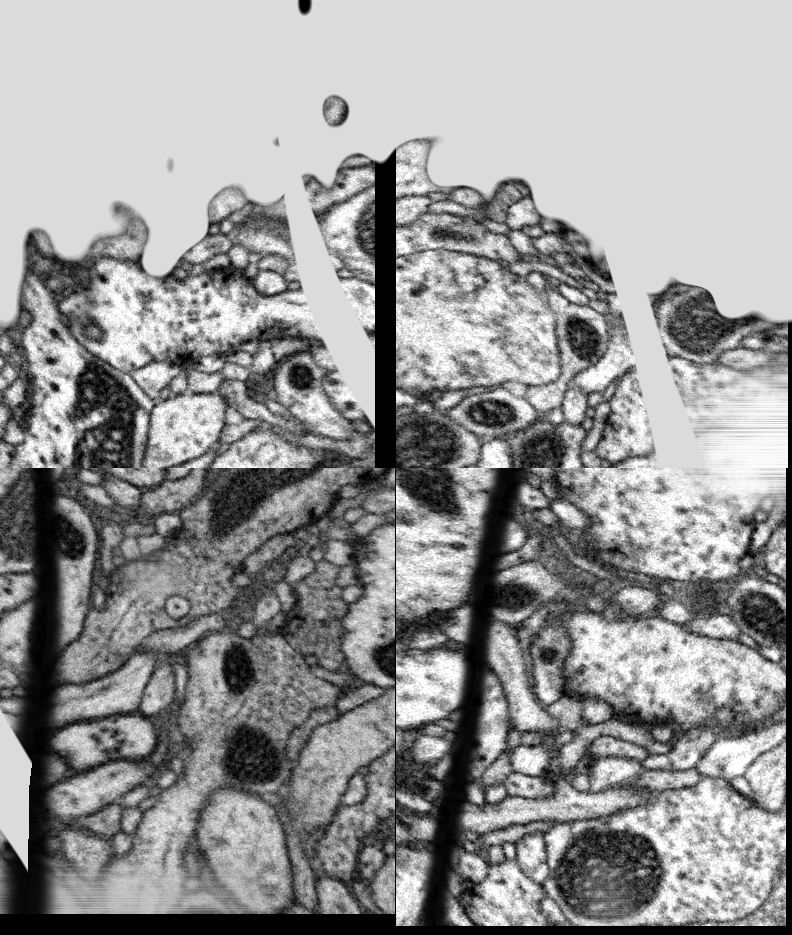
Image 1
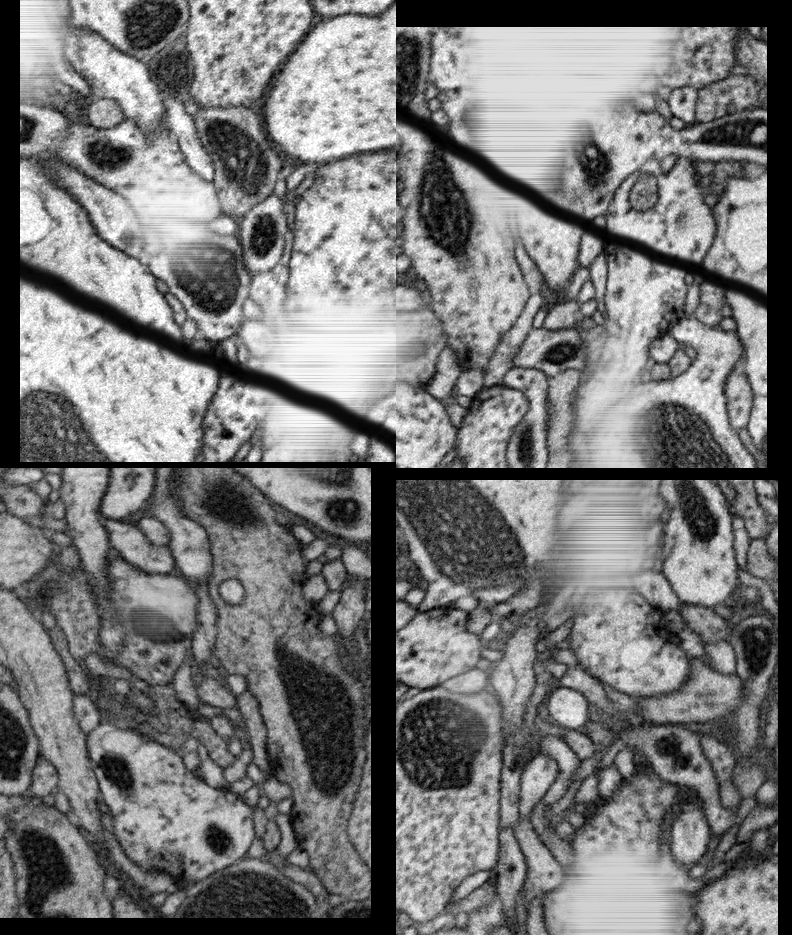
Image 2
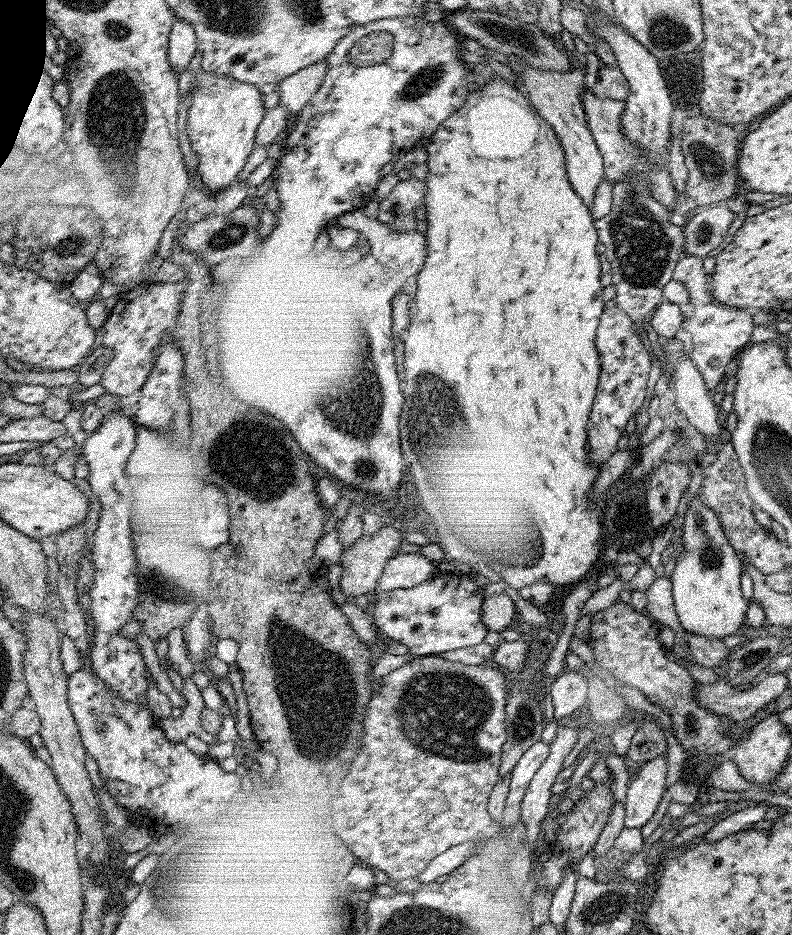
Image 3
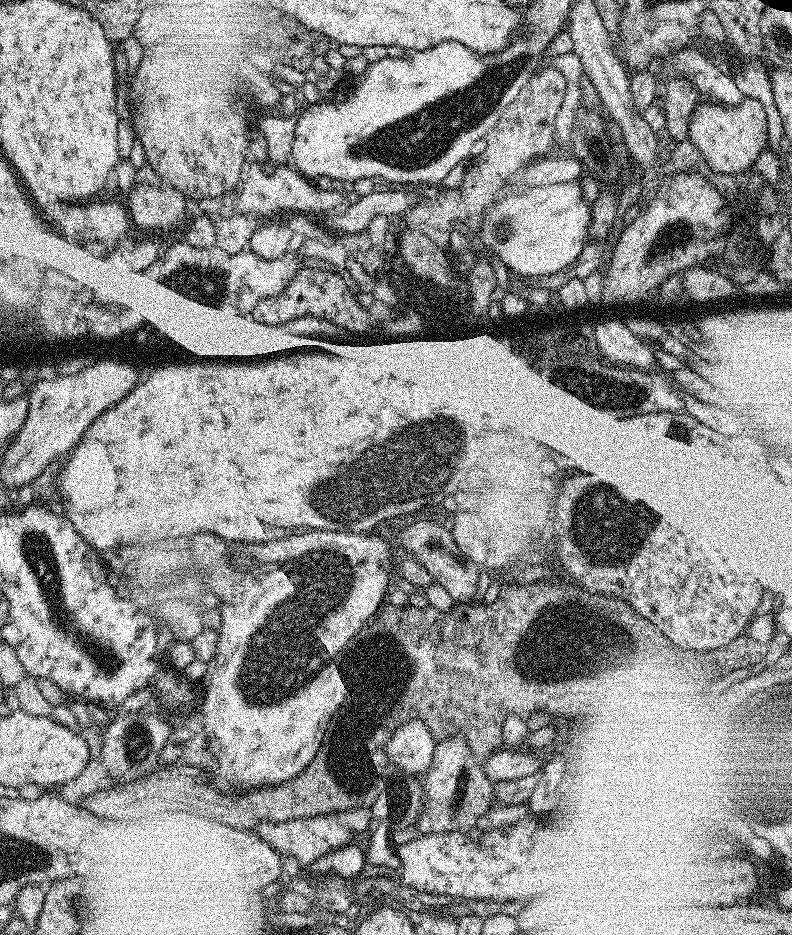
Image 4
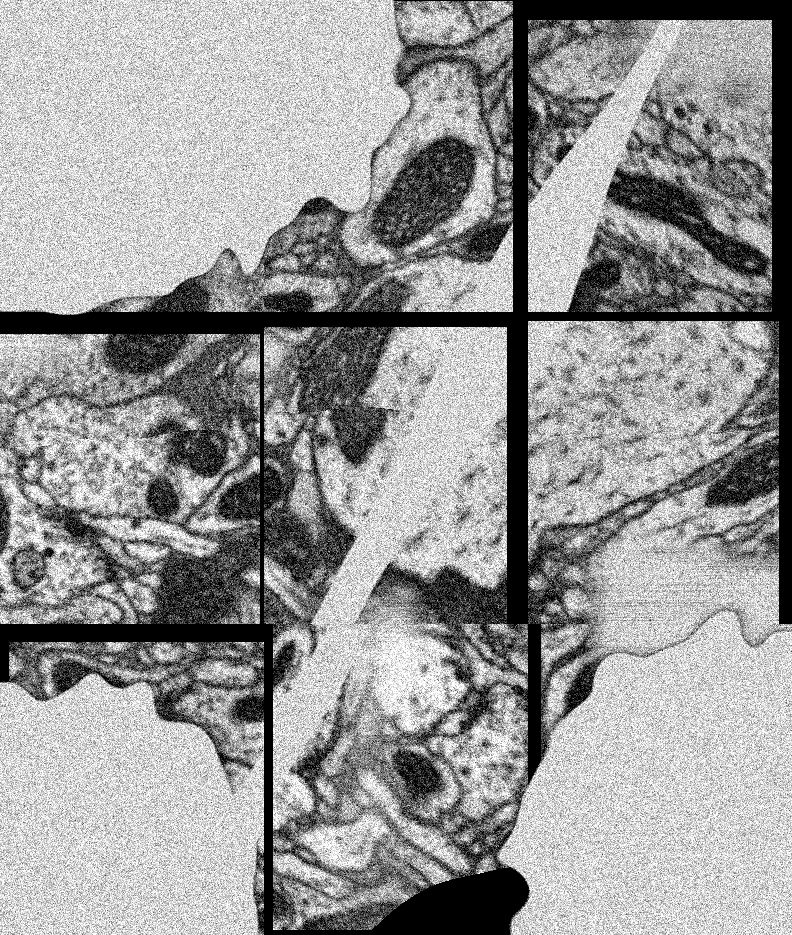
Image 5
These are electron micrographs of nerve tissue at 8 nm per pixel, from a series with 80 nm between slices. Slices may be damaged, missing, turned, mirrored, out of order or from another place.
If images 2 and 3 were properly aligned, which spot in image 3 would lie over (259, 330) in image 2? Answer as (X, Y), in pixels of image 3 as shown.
(667, 305)

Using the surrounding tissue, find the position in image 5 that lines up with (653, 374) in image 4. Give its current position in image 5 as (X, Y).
(205, 537)

